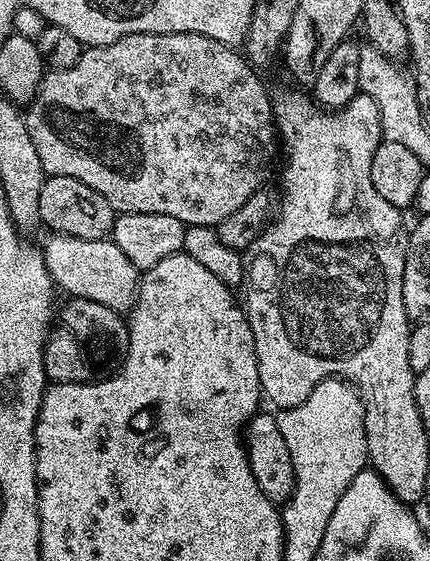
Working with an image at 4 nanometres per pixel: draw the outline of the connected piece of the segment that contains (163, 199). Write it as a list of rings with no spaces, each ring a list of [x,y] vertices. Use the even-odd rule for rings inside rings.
[[[137,32],[136,34],[126,34],[121,36],[116,42],[105,44],[104,46],[96,46],[95,48],[87,47],[80,54],[80,62],[76,62],[76,66],[68,66],[68,70],[50,70],[45,73],[38,87],[38,93],[34,99],[30,101],[25,109],[26,125],[28,126],[28,134],[32,134],[32,143],[36,145],[37,152],[40,153],[40,166],[44,166],[47,176],[67,176],[68,178],[76,178],[76,182],[84,182],[84,186],[92,186],[92,190],[96,190],[96,194],[100,194],[105,200],[114,207],[115,213],[135,212],[136,214],[169,214],[172,218],[180,218],[180,222],[187,226],[195,224],[196,226],[215,227],[220,222],[224,222],[224,218],[228,218],[228,214],[233,214],[236,210],[240,210],[240,206],[244,206],[244,202],[248,202],[248,198],[252,198],[252,194],[259,191],[263,187],[262,179],[266,176],[266,167],[270,164],[270,159],[274,156],[274,140],[276,144],[276,125],[274,122],[274,106],[272,103],[271,93],[266,93],[266,88],[262,85],[259,73],[247,62],[245,55],[237,47],[229,44],[221,44],[216,42],[216,38],[204,38],[204,34],[192,34],[191,32],[169,32],[168,34],[160,34],[159,32]]]

